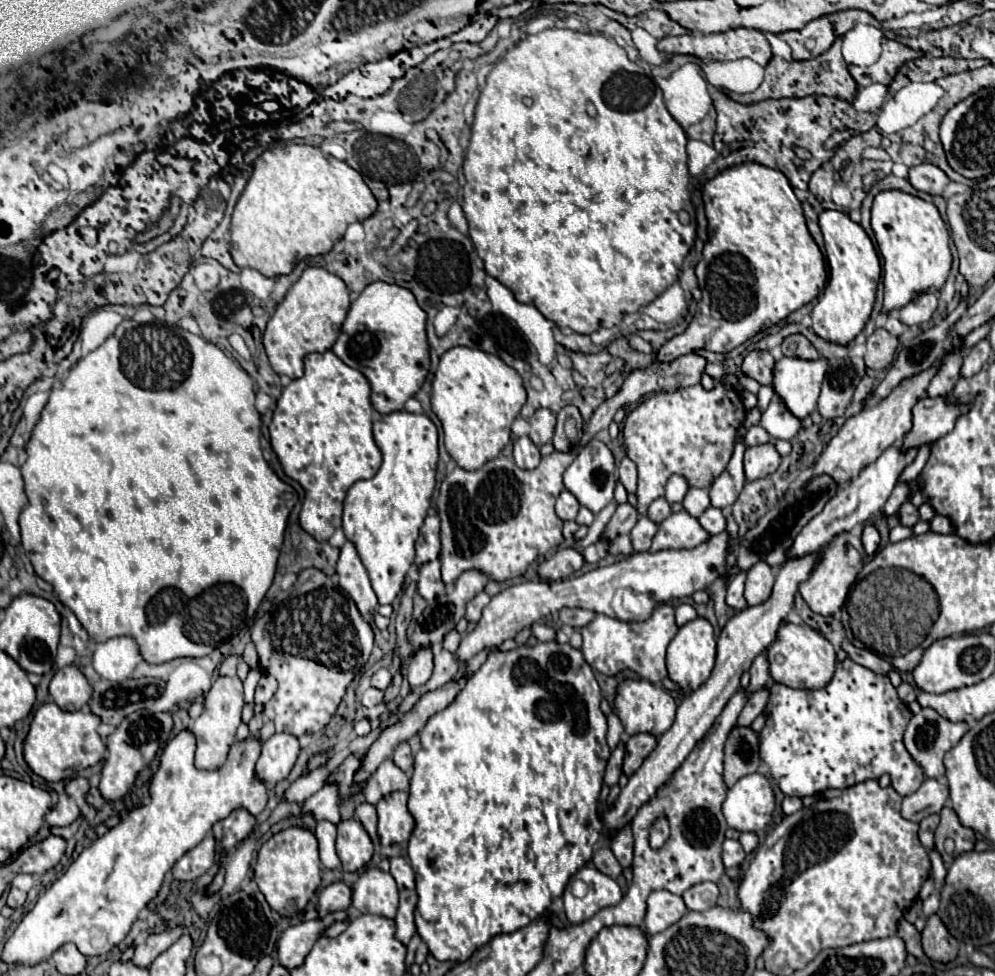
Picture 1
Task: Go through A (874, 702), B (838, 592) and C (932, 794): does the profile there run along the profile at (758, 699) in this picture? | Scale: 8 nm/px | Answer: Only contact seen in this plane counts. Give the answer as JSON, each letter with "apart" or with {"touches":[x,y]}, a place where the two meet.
{"A":{"touches":[767,700]},"B":"apart","C":"apart"}

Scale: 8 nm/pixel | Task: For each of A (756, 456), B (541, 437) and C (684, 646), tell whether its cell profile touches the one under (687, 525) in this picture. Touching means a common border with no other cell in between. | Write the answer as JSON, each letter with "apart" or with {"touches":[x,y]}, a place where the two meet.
{"A":"apart","B":"apart","C":"apart"}

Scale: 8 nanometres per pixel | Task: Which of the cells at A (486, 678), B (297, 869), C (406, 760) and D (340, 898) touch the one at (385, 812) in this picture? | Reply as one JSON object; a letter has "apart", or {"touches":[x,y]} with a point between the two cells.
{"A":{"touches":[412,817]},"B":"apart","C":"apart","D":"apart"}

